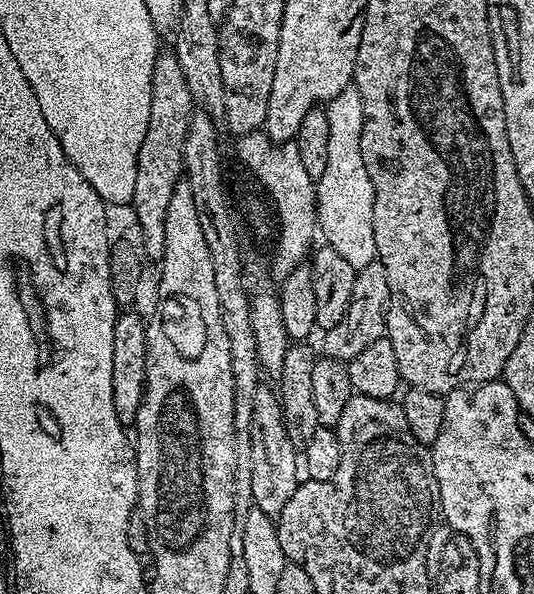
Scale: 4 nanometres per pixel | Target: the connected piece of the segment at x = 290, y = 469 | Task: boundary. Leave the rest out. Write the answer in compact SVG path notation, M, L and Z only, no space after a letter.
M260 388L253 396L253 416L249 424L249 440L251 451L249 460L253 460L253 506L254 509L265 512L272 520L278 519L281 508L289 504L289 496L299 486L301 481L301 458L293 440L289 440L289 432L285 432L283 419L283 404L280 397L271 390Z

